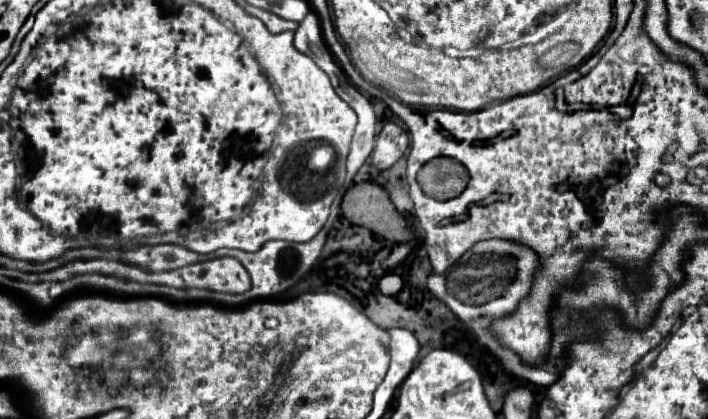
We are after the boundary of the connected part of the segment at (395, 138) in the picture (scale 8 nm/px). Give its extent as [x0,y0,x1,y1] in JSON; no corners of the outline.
[370,122,408,170]

